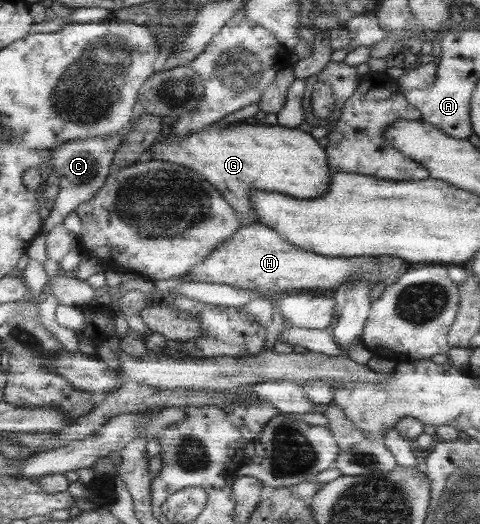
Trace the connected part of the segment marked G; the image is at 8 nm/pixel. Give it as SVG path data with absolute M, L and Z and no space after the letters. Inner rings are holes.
M246 123L238 127L208 127L196 131L186 139L158 139L150 149L152 159L186 165L196 169L196 173L206 175L216 189L240 213L242 221L256 224L257 218L246 201L252 189L282 193L295 199L320 198L328 187L331 176L326 163L324 149L308 133L298 128L288 129L283 126L266 126L262 123Z

